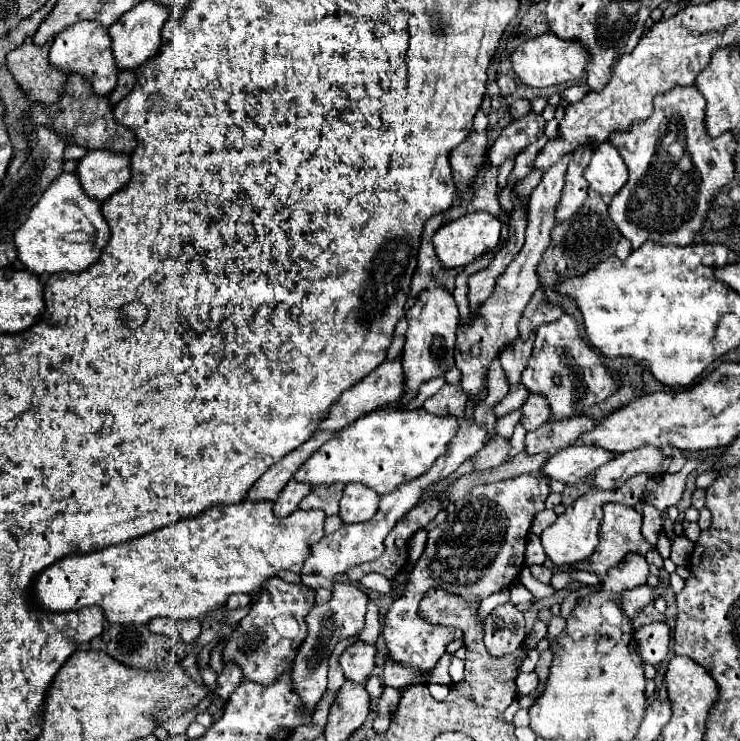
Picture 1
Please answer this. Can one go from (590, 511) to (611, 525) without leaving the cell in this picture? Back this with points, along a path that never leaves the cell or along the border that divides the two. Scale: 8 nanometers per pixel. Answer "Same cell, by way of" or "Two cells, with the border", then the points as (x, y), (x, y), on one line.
Two cells, with the border (579, 563), (589, 559), (599, 544), (598, 532), (603, 516), (602, 508), (605, 503), (625, 504), (629, 507), (639, 508)

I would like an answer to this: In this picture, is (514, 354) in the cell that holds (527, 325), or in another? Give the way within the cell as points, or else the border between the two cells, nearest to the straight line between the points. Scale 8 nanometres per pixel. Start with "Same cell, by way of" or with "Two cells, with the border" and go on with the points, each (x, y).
Two cells, with the border (519, 336), (522, 340), (527, 340), (529, 338), (529, 335), (536, 333)

